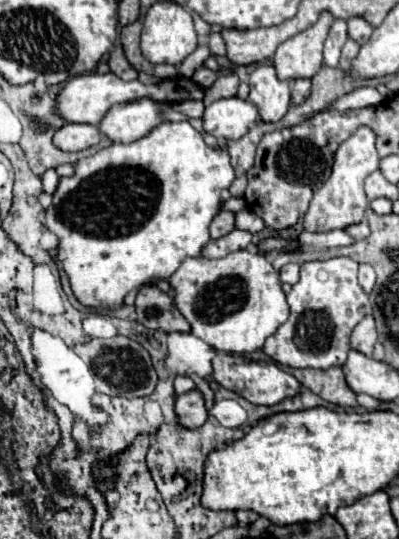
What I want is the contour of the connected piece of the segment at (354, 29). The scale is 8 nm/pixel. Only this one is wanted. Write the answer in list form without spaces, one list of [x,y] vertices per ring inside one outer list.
[[[355,16],[355,18],[347,20],[347,32],[349,32],[351,40],[355,40],[357,44],[365,44],[373,32],[373,26],[369,22],[365,22],[363,18]]]

